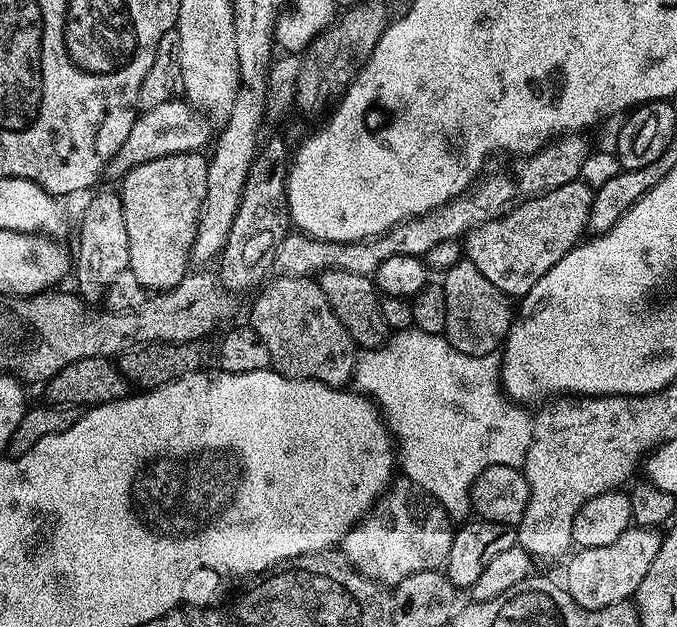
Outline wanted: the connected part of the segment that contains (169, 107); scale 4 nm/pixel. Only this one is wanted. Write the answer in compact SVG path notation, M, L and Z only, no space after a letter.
M184 98L162 102L162 106L145 108L137 115L134 126L130 130L130 138L126 138L126 142L122 142L118 154L114 154L114 158L108 163L107 175L122 178L131 168L142 162L170 154L199 152L207 149L214 136L214 128L212 132L211 127L213 128L213 125L208 117Z

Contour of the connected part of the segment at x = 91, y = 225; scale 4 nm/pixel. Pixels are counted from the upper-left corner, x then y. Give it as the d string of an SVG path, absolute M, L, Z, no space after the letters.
M97 191L92 201L84 208L84 213L80 216L80 241L74 248L74 276L76 272L76 284L78 295L85 304L96 306L96 303L103 301L108 295L108 287L118 278L118 274L128 271L130 262L130 237L126 235L126 222L122 216L122 202L115 191L100 192Z

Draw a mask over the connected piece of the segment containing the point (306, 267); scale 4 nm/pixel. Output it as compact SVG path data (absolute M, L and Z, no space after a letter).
M492 176L481 179L471 190L464 193L463 196L455 196L454 199L445 204L443 208L435 208L433 212L428 212L425 216L414 216L411 220L405 220L403 224L392 228L389 232L383 232L380 236L374 236L371 240L359 240L353 244L343 244L342 242L326 242L325 240L316 240L312 236L306 236L298 230L289 231L287 236L282 238L282 242L276 251L275 267L281 273L290 276L306 276L315 277L321 272L325 272L327 268L334 270L350 270L354 274L362 274L363 276L372 276L378 270L378 266L382 266L382 262L386 262L386 258L391 256L418 256L423 258L430 246L435 246L437 242L446 242L447 240L460 240L465 234L472 231L482 222L490 222L494 218L498 218L504 212L507 212L512 200L512 180L508 176Z

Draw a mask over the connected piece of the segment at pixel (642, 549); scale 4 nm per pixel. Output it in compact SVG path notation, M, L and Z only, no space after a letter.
M630 526L608 546L579 549L562 577L570 598L586 610L598 610L623 600L632 600L642 578L646 578L646 570L650 570L650 562L658 558L661 539L661 533L655 527Z

